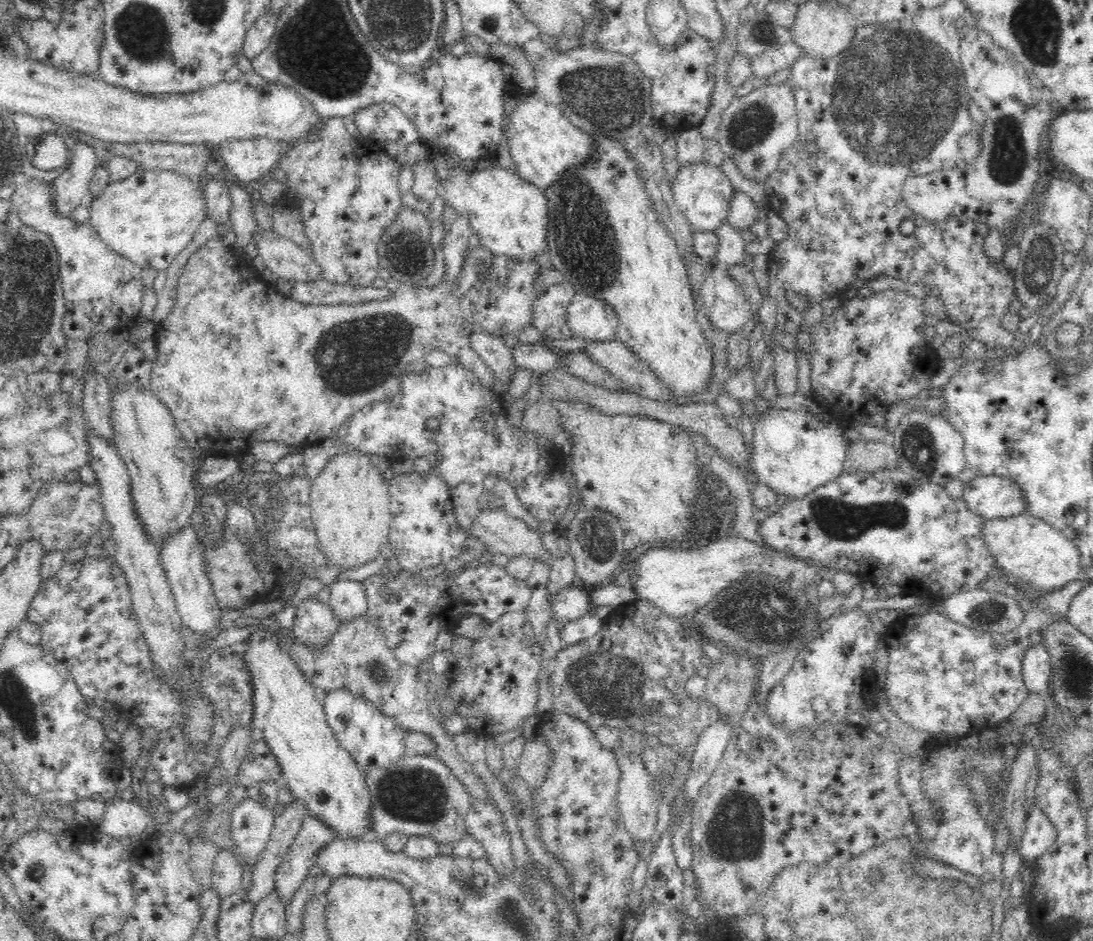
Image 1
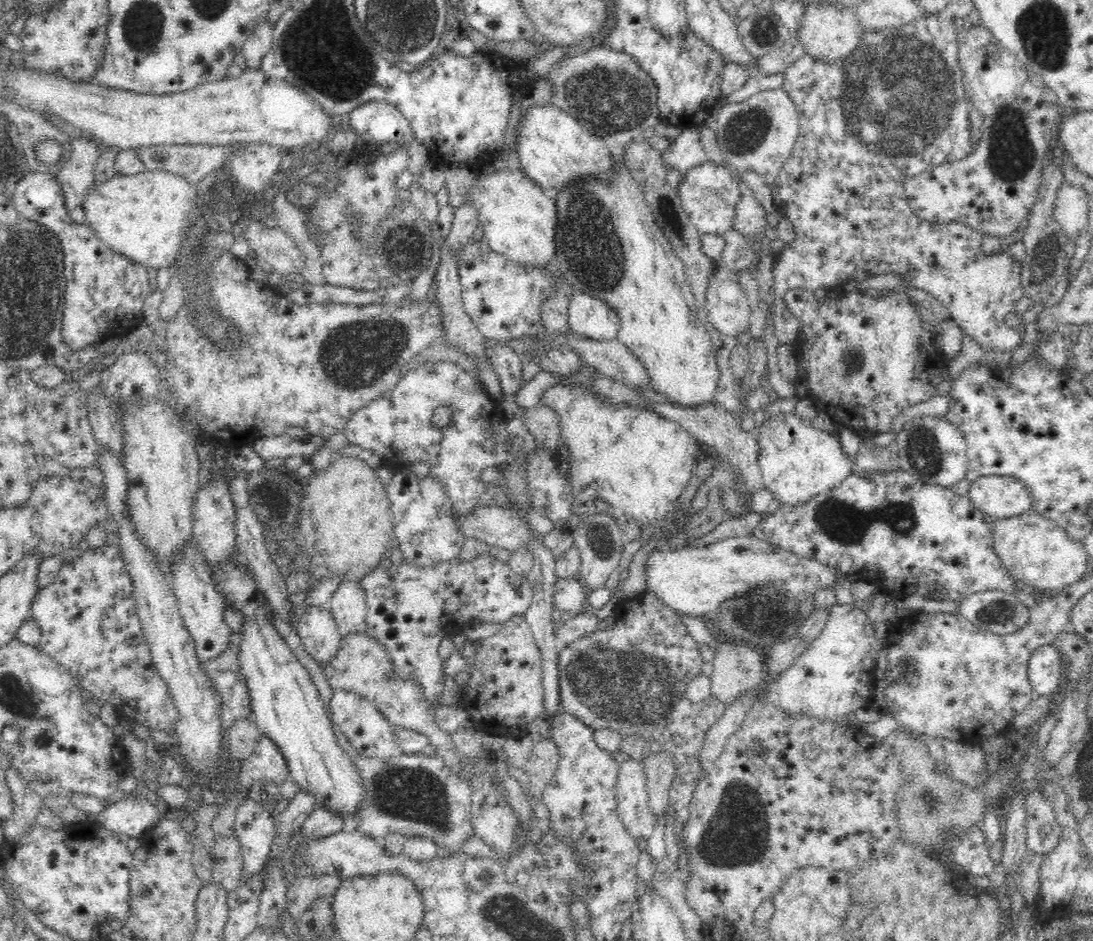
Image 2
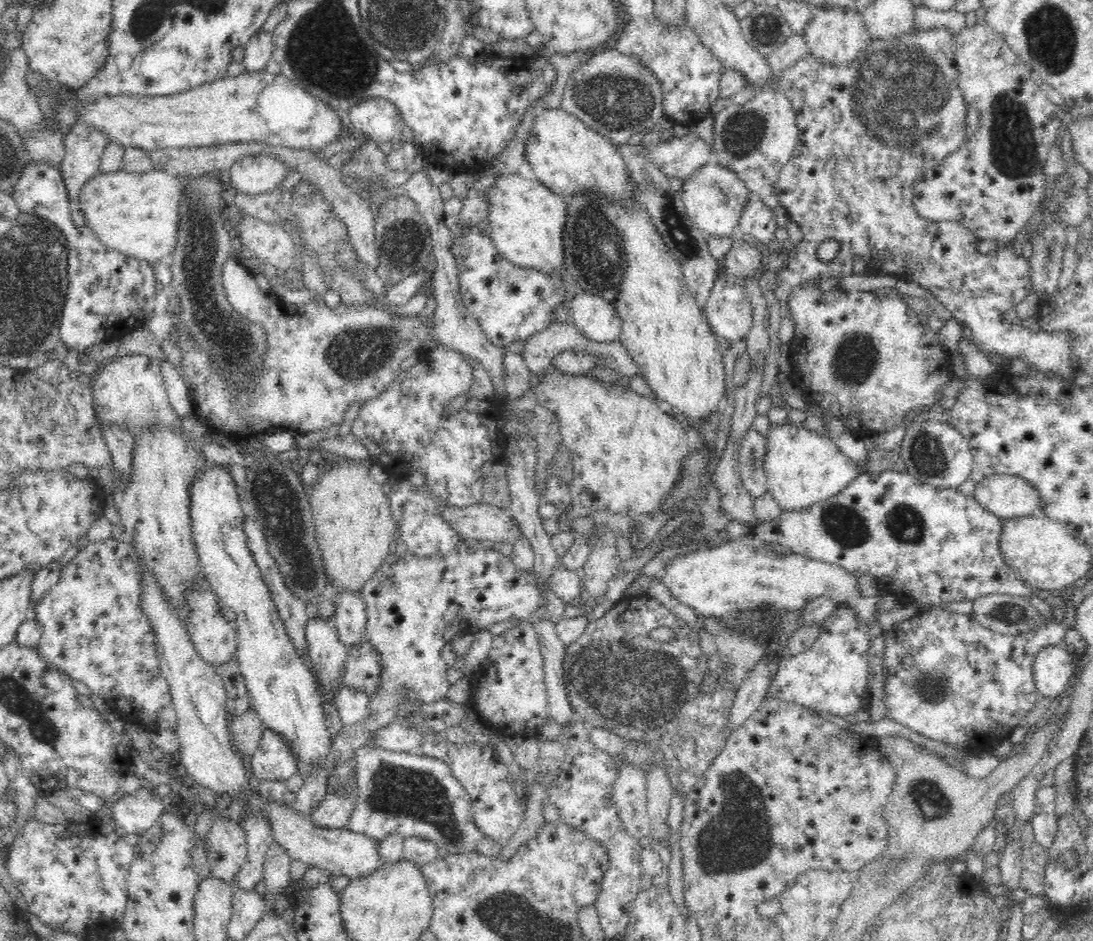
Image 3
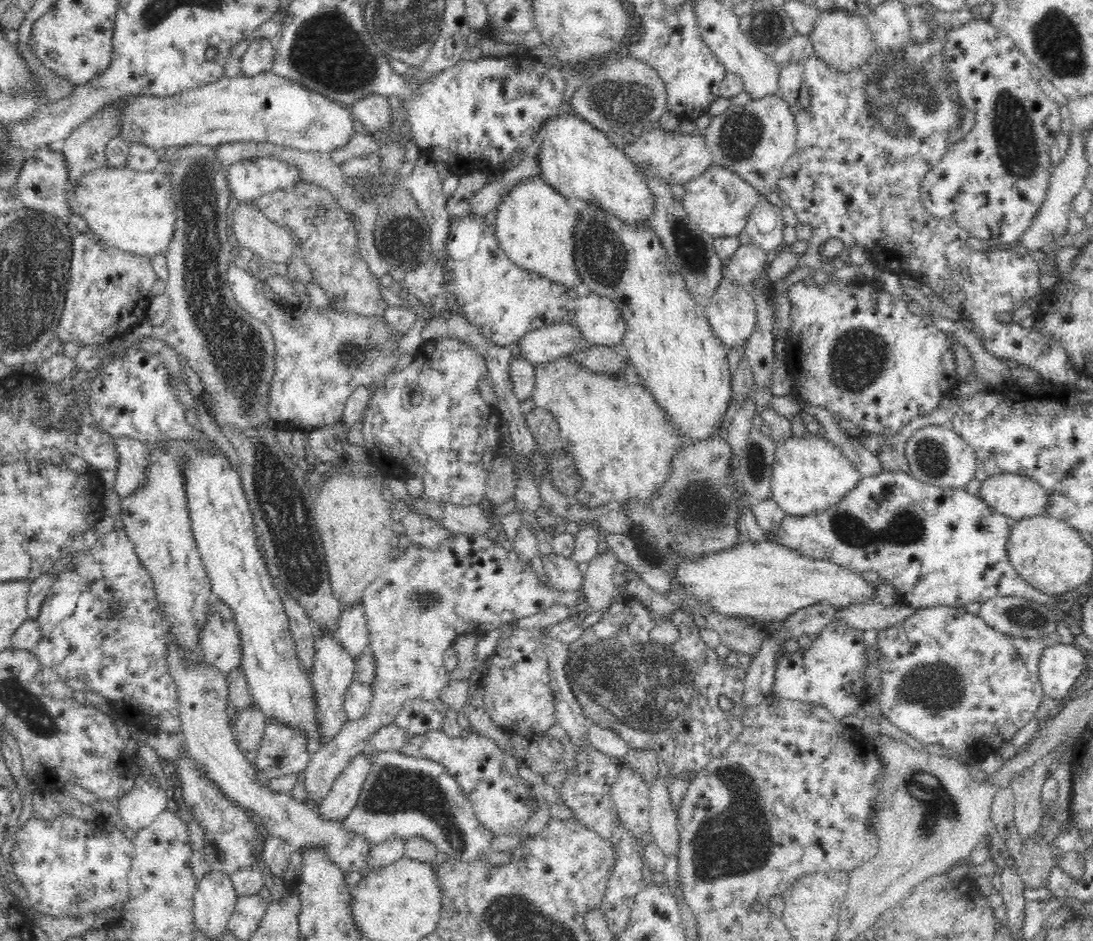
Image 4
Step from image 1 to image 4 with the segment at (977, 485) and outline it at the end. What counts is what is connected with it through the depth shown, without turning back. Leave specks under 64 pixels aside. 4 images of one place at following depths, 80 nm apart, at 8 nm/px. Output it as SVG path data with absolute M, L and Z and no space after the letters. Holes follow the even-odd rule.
M1005 473L982 482L979 498L988 507L1013 520L1046 514L1048 493L1029 476Z

